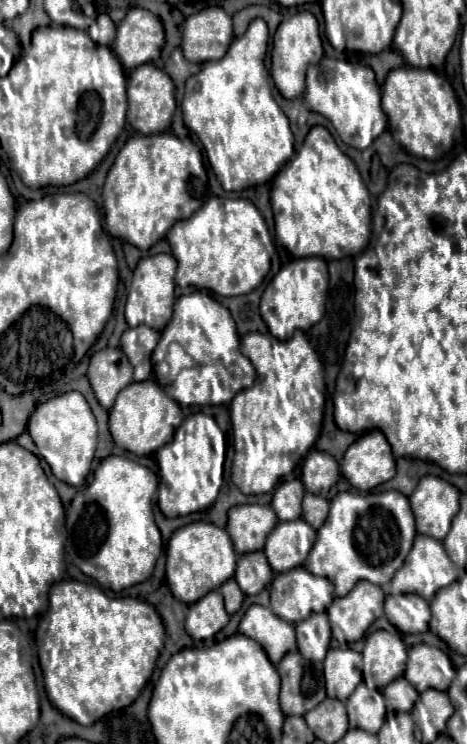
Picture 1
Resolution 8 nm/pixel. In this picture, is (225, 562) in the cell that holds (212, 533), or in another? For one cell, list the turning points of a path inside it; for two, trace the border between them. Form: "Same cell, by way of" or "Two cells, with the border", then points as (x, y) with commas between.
Same cell, by way of (225, 556)

